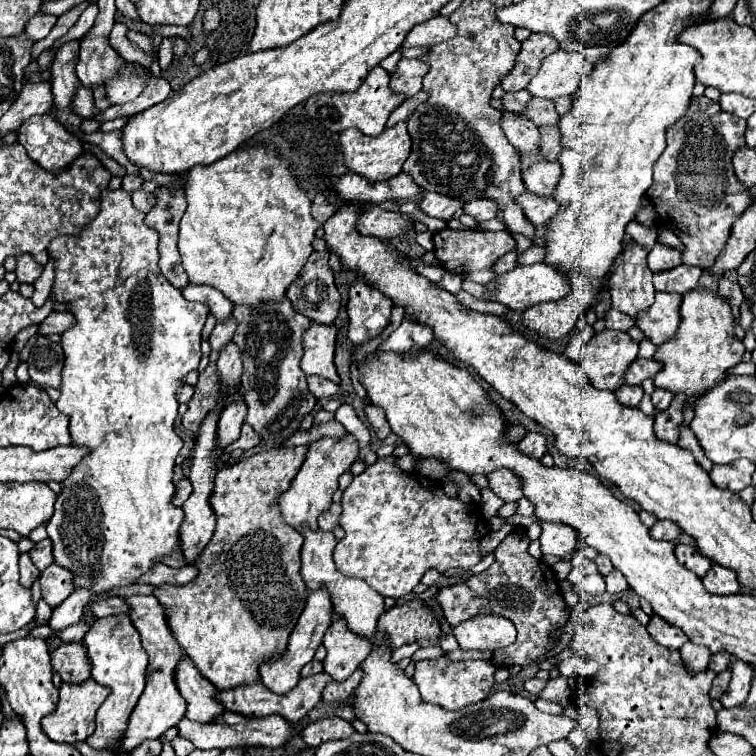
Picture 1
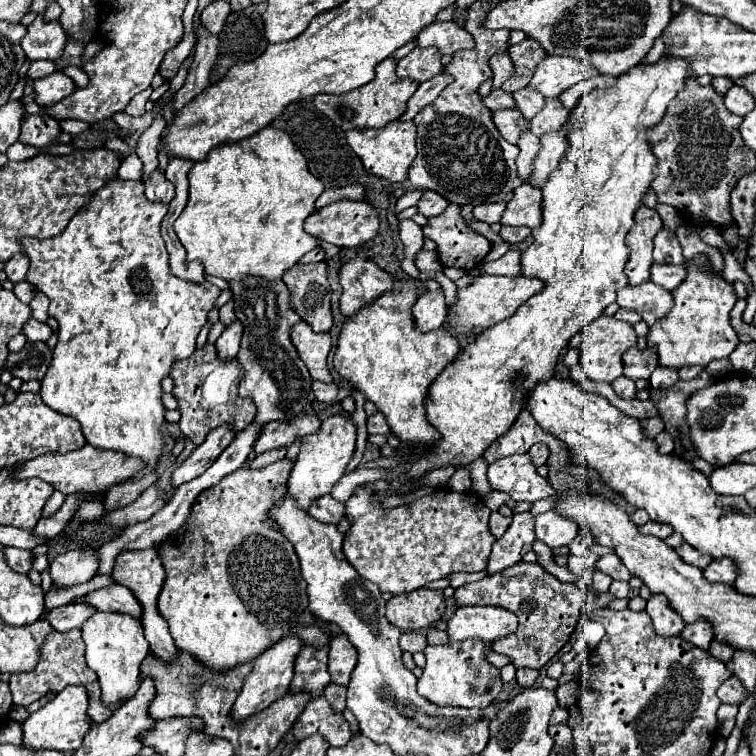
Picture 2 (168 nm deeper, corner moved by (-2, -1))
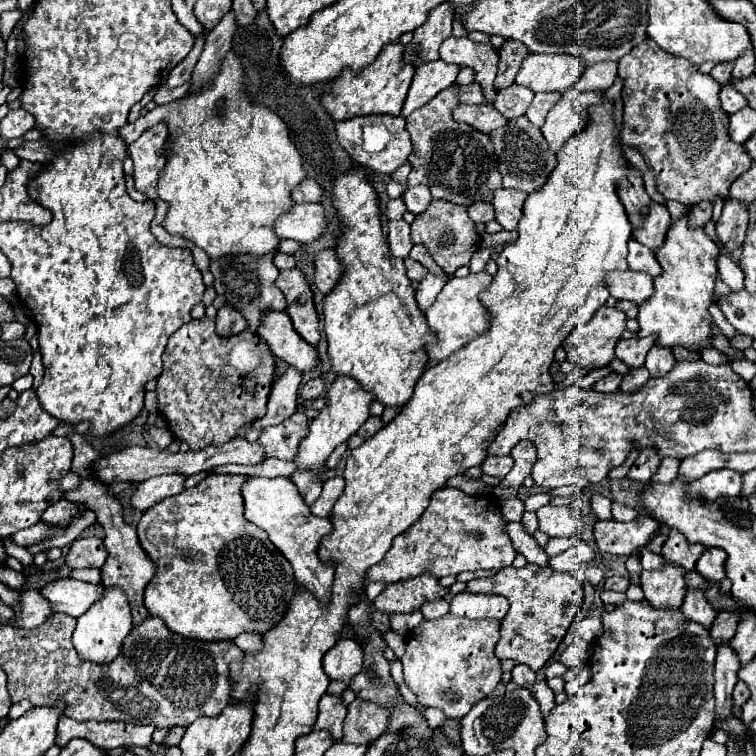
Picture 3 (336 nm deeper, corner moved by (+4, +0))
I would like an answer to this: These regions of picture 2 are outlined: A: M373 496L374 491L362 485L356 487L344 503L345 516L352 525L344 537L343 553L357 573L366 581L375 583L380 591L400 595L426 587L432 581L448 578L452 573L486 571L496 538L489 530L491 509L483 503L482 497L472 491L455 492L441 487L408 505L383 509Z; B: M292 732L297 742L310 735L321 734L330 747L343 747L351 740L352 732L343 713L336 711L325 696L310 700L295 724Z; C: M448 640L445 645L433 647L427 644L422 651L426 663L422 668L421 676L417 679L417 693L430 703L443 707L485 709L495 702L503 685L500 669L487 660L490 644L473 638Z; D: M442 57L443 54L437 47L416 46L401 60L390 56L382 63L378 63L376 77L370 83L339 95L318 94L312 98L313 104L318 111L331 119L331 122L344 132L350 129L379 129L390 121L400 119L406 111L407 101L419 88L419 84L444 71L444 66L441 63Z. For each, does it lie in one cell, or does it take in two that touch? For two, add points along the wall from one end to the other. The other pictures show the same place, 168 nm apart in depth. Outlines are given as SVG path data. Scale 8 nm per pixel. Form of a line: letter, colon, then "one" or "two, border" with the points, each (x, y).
A: one
B: one
C: one
D: two, border (398, 60), (395, 66), (396, 74), (403, 78), (411, 78), (420, 83)

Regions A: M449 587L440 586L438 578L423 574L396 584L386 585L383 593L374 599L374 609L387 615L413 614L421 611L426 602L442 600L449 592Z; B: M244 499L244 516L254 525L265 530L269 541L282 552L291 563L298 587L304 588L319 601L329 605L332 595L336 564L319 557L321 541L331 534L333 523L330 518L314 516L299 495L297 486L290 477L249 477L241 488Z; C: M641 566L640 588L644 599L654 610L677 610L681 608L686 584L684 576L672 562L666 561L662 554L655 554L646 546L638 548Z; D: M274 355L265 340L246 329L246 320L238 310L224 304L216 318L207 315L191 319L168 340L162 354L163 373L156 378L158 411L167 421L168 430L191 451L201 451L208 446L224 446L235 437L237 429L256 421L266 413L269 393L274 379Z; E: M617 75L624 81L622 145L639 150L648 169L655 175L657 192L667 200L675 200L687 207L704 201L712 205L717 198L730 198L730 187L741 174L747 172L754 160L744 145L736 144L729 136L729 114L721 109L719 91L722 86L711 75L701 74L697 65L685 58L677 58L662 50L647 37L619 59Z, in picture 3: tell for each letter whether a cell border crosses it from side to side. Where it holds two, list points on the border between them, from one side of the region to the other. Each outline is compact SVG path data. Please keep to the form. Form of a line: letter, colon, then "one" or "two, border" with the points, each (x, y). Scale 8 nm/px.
A: one
B: one
C: two, border (673, 566), (667, 565), (660, 569), (652, 570), (644, 569)
D: two, border (214, 319), (215, 331), (223, 337), (228, 337), (245, 330)
E: one

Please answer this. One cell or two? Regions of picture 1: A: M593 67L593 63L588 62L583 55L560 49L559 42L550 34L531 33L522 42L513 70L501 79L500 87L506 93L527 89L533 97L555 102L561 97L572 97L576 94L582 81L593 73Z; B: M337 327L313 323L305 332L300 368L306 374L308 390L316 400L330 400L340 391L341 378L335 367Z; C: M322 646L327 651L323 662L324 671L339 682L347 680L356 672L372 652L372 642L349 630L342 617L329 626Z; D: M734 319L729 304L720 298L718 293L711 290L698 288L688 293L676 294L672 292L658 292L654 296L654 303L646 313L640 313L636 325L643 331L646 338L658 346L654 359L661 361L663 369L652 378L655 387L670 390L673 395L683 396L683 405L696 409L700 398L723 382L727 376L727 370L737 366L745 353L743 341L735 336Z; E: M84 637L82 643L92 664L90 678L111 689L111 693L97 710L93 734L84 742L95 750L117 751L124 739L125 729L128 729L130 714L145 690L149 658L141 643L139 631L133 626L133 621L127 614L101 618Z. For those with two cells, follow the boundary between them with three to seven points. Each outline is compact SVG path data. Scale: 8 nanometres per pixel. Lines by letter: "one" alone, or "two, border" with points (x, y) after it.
A: two, border (559, 49), (553, 51), (541, 63), (540, 68), (528, 82), (526, 88)
B: two, border (306, 376), (311, 374), (321, 375), (339, 384)
C: one
D: two, border (682, 295), (679, 307), (680, 324), (674, 336), (658, 346)
E: one

